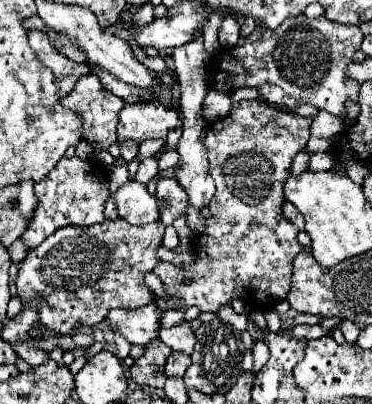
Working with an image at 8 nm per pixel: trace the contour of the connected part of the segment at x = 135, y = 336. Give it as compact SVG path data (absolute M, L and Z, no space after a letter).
M149 304L137 310L113 308L107 312L103 324L125 336L131 344L147 346L153 338L159 336L159 318L161 312L155 308L155 304Z

